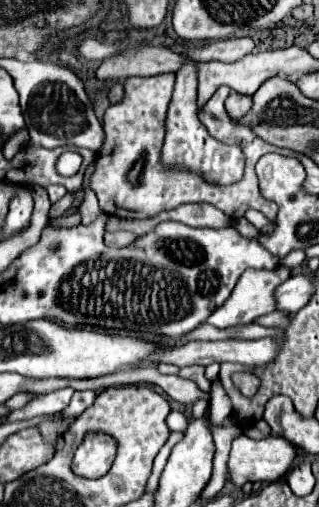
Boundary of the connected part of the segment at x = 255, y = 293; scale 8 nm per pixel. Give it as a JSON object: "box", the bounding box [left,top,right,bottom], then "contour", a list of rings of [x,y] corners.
{"box":[207,266,291,328],"contour":[[[277,266],[273,270],[255,270],[255,268],[247,268],[237,286],[233,288],[231,296],[227,298],[227,302],[223,306],[219,306],[209,318],[207,318],[207,324],[213,324],[217,328],[229,328],[229,326],[239,326],[239,324],[249,324],[253,322],[257,316],[263,316],[263,314],[269,314],[269,312],[275,312],[277,310],[277,300],[275,300],[275,288],[279,284],[283,284],[287,278],[291,276],[291,270],[285,268],[285,266]]]}

